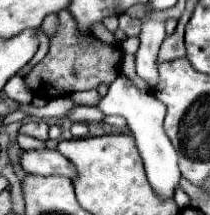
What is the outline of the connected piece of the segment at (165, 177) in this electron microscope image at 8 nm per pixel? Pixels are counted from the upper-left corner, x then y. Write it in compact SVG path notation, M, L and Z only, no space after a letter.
M117 75L117 79L111 83L109 93L101 99L101 103L97 105L105 115L121 115L127 121L127 127L131 129L137 147L139 147L139 155L143 159L145 171L147 171L147 179L151 183L151 187L155 189L155 193L163 199L171 199L175 189L179 187L181 173L177 167L177 151L173 149L173 145L169 143L169 137L165 135L163 129L163 119L165 119L165 105L161 101L155 99L153 93L135 87L135 83L125 77L125 75Z

